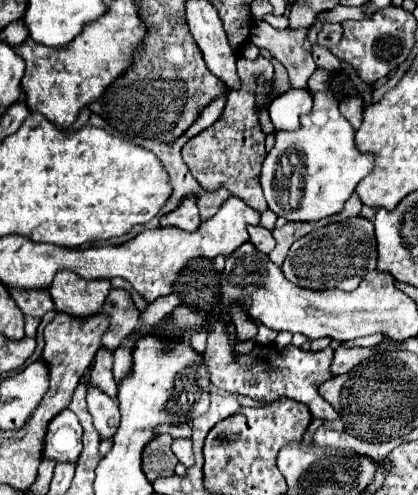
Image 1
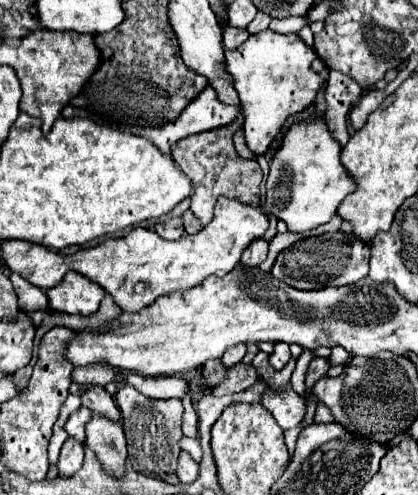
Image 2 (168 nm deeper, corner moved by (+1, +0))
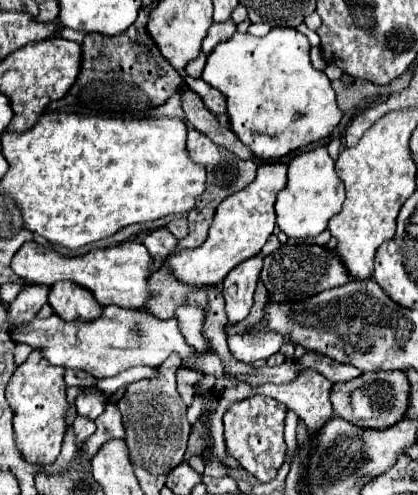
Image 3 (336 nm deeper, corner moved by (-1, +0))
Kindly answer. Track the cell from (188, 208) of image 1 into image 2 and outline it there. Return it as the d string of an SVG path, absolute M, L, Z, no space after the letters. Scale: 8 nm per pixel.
M170 218L170 220L166 220L164 224L158 222L158 224L154 226L154 232L156 232L160 238L164 238L164 240L178 240L178 238L186 236L180 218Z

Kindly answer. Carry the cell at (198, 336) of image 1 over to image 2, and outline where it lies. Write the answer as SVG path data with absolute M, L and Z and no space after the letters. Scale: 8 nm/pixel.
M188 389L186 396L182 399L184 407L183 419L182 419L182 431L184 436L197 438L198 437L198 416L194 409L192 402L193 390Z

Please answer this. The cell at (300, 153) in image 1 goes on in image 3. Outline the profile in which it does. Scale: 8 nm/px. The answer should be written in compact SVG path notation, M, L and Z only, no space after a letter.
M324 146L296 154L288 162L288 184L284 190L278 192L276 198L278 226L282 232L286 232L286 236L294 236L294 238L318 236L320 232L326 230L328 220L342 210L344 200L346 200L344 184L336 176L334 160L330 158Z

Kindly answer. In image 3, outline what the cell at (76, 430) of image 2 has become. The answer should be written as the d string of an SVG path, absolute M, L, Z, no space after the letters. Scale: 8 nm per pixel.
M82 392L76 398L76 408L78 408L80 416L88 416L90 420L96 420L104 412L104 402L106 402L106 396L102 396L102 394Z

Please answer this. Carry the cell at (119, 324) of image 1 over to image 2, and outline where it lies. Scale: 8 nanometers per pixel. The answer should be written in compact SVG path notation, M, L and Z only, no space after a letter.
M98 364L90 368L74 368L72 370L72 382L74 384L88 384L88 386L106 386L114 380L114 372L110 368L102 368Z

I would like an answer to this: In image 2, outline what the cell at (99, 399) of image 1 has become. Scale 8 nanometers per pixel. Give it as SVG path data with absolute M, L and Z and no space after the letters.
M94 414L86 426L86 446L98 456L98 462L108 476L124 476L128 452L122 422L104 420L104 416Z

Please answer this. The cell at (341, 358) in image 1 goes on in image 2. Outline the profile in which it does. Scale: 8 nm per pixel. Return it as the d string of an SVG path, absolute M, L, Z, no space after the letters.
M314 358L314 360L308 364L308 370L306 370L306 386L312 388L312 386L326 374L328 368L330 368L328 358Z

